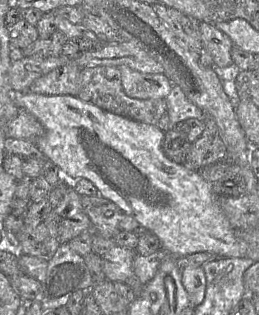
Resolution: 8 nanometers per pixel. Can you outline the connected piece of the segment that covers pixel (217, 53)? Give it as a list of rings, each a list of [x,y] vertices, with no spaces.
[[[200,23],[200,35],[203,50],[212,59],[214,68],[233,66],[231,50],[232,40],[213,23]]]

